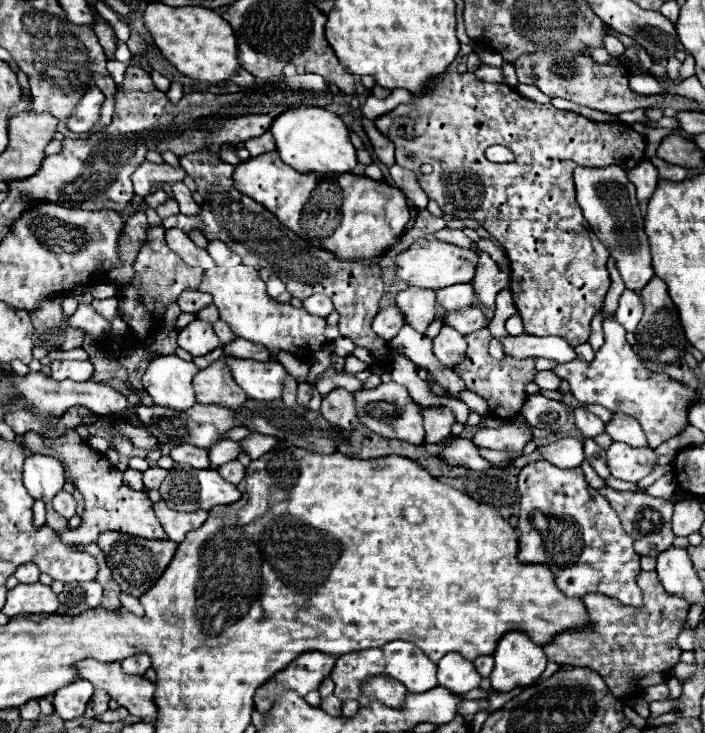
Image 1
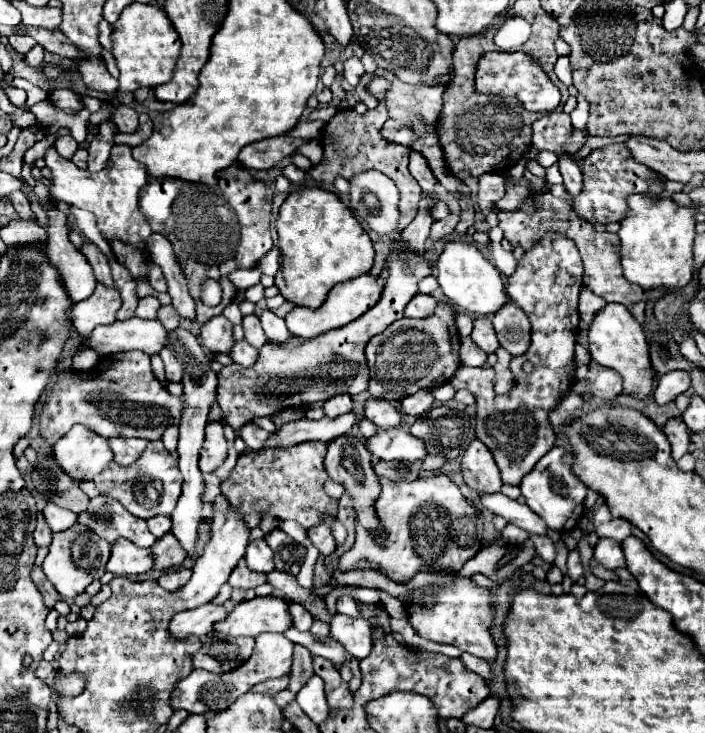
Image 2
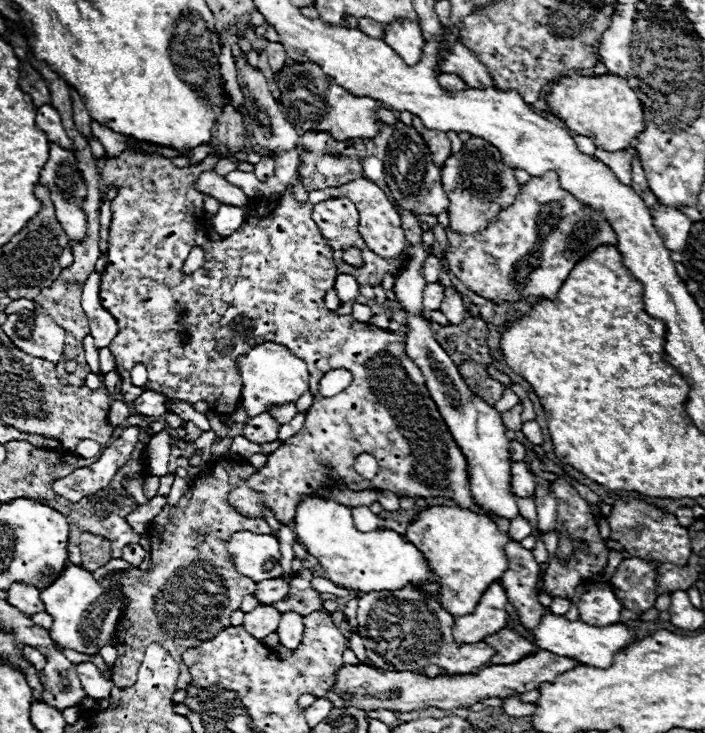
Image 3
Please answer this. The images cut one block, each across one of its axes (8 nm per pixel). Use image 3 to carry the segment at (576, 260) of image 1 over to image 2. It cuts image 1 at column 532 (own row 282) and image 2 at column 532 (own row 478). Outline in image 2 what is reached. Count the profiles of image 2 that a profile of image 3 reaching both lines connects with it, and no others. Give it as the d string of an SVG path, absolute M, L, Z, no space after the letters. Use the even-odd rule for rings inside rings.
M546 232L536 246L522 256L516 272L506 284L512 302L518 304L532 322L532 344L528 352L510 362L510 370L516 378L514 388L508 394L498 396L494 392L492 368L460 366L460 372L456 372L450 382L454 388L468 388L476 396L476 438L492 452L504 484L518 486L536 462L554 446L554 430L548 422L548 412L576 382L574 346L580 322L578 296L582 290L582 276L584 268L576 244L566 234ZM524 362L534 364L532 374L522 372Z

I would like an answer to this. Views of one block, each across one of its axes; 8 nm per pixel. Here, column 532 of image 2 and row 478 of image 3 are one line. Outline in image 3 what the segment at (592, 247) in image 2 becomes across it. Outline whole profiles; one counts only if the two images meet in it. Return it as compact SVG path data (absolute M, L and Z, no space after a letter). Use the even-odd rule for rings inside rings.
M222 456L194 478L192 486L186 494L182 494L176 506L164 506L162 512L150 522L150 568L146 572L122 570L120 576L120 588L124 590L124 596L130 598L130 604L122 612L114 640L110 642L118 650L112 674L112 680L118 688L130 688L136 682L144 648L150 642L160 642L168 652L172 652L172 656L176 656L180 666L178 688L186 688L192 678L188 666L182 662L182 652L194 646L194 636L204 642L228 628L230 614L240 608L240 602L246 594L254 592L256 582L240 576L238 572L230 576L234 568L226 550L226 542L234 532L250 530L256 534L271 534L271 528L264 518L250 520L240 516L236 510L234 514L228 514L230 506L226 496L232 490L228 486L240 484L252 472L256 472L256 468L248 460ZM214 566L220 568L224 582L232 580L238 584L214 584Z

